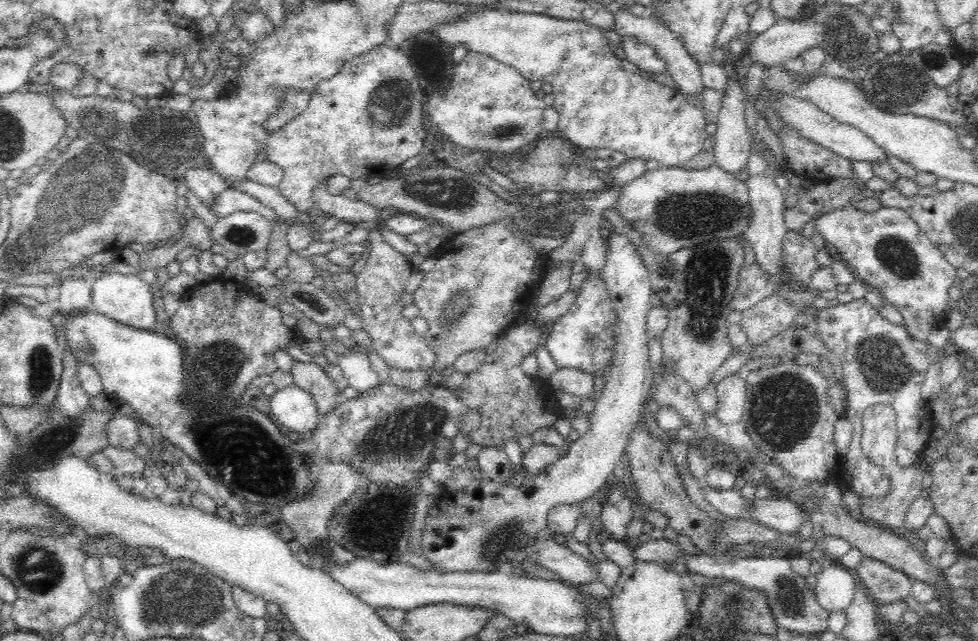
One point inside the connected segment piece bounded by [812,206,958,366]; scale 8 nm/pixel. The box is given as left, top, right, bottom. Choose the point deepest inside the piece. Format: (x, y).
(886, 250)

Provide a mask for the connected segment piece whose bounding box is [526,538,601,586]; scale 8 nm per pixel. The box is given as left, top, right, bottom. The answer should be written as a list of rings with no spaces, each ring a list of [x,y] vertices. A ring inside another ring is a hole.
[[[560,539],[542,540],[540,544],[530,545],[526,549],[527,556],[533,556],[544,569],[558,575],[559,580],[580,586],[592,584],[599,580],[599,572],[588,560],[575,551],[567,548]]]

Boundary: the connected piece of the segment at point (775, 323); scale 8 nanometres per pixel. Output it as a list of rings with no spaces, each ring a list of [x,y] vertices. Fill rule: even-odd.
[[[768,296],[762,302],[756,304],[742,311],[742,320],[739,323],[742,327],[742,331],[746,333],[748,337],[747,342],[752,344],[764,344],[768,340],[778,336],[787,330],[797,316],[797,310],[794,309],[792,303],[788,303],[786,299],[782,299],[782,296]]]

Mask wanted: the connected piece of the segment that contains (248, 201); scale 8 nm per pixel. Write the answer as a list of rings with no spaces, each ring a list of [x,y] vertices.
[[[226,189],[220,194],[220,198],[214,206],[214,212],[219,218],[242,211],[260,213],[261,216],[267,218],[273,224],[280,223],[276,212],[272,208],[262,205],[262,202],[259,202],[256,198],[236,190]]]

